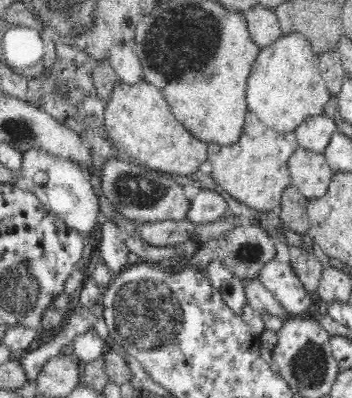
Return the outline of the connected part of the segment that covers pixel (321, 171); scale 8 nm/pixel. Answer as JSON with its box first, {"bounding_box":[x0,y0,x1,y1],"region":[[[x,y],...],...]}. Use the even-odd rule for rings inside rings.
{"bounding_box":[287,146,333,200],"region":[[[298,146],[287,164],[291,182],[309,200],[319,198],[328,190],[333,172],[324,154]]]}

